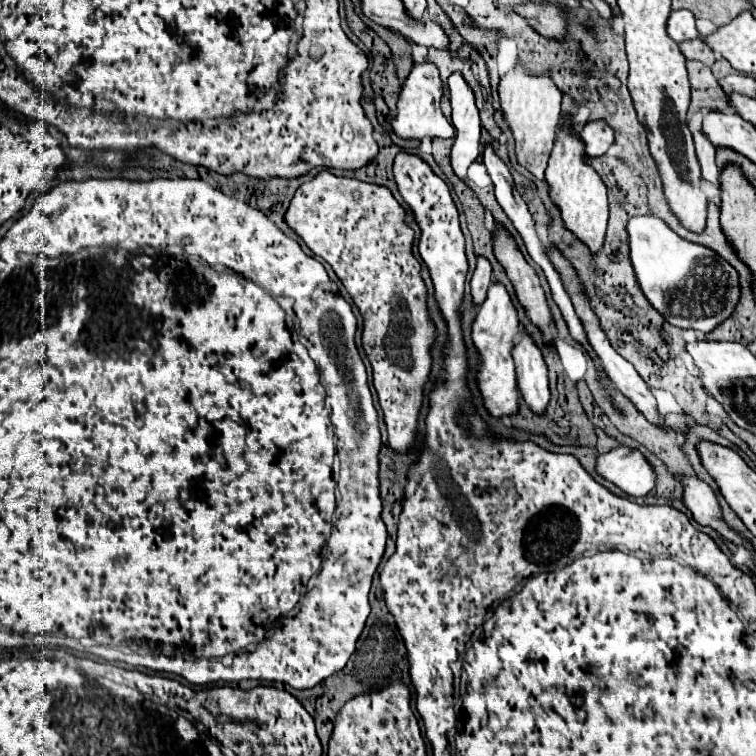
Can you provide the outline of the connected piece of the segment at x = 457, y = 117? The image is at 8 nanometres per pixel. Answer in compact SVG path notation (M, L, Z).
M455 71L447 79L451 107L453 107L453 127L455 127L455 145L451 151L453 171L467 179L469 165L479 157L481 149L481 119L475 103L475 93L465 81L465 77Z

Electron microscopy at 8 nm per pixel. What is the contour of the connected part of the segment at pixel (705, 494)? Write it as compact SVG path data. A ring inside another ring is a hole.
M679 477L679 479L683 483L683 501L691 509L695 521L699 521L701 525L709 525L709 527L717 529L729 541L743 543L751 549L751 545L721 519L721 509L719 509L717 497L709 489L707 483L699 481L697 477Z

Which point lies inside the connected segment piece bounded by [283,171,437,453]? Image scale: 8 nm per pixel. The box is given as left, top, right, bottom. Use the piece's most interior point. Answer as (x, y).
(358, 228)

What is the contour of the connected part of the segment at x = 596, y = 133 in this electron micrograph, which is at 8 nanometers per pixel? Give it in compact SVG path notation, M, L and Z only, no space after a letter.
M587 121L581 131L581 139L585 141L587 155L599 157L605 155L607 149L613 145L615 133L611 131L611 125L607 125L605 121Z

